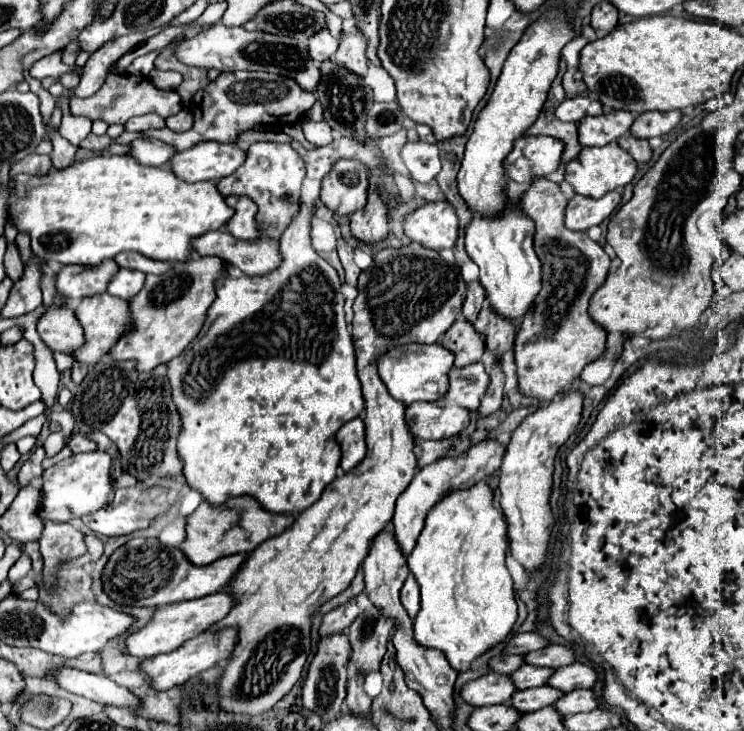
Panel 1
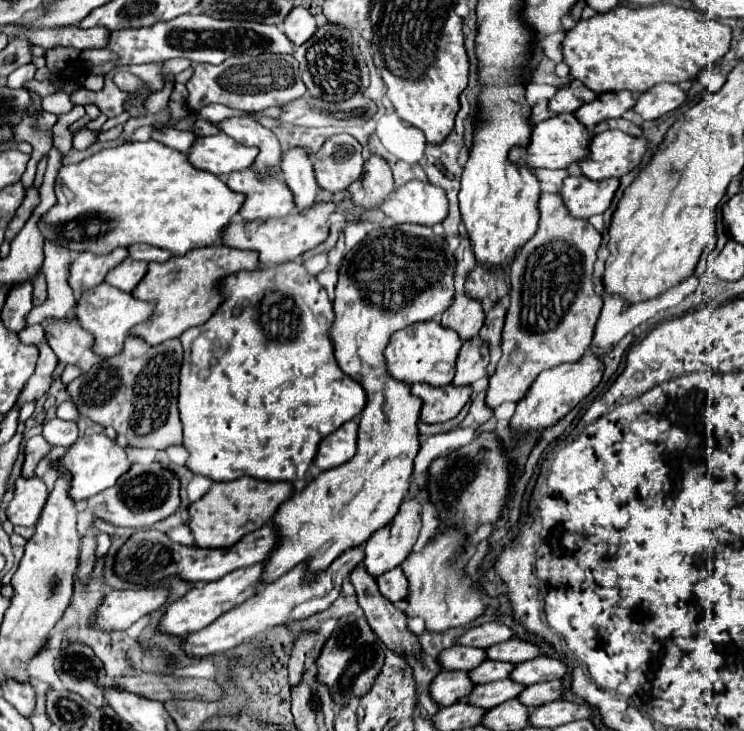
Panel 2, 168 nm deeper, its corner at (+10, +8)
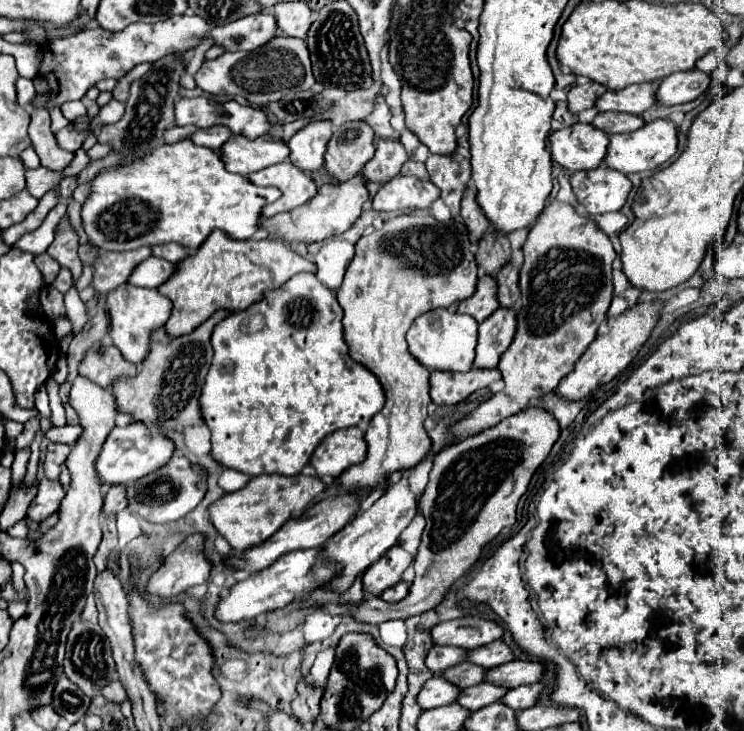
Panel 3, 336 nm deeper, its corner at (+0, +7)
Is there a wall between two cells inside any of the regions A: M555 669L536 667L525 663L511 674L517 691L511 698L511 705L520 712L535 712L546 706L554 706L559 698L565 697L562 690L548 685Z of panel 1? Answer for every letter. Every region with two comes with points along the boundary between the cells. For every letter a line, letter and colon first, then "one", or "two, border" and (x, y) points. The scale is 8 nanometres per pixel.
A: two, border (547, 685), (532, 687), (517, 690)

